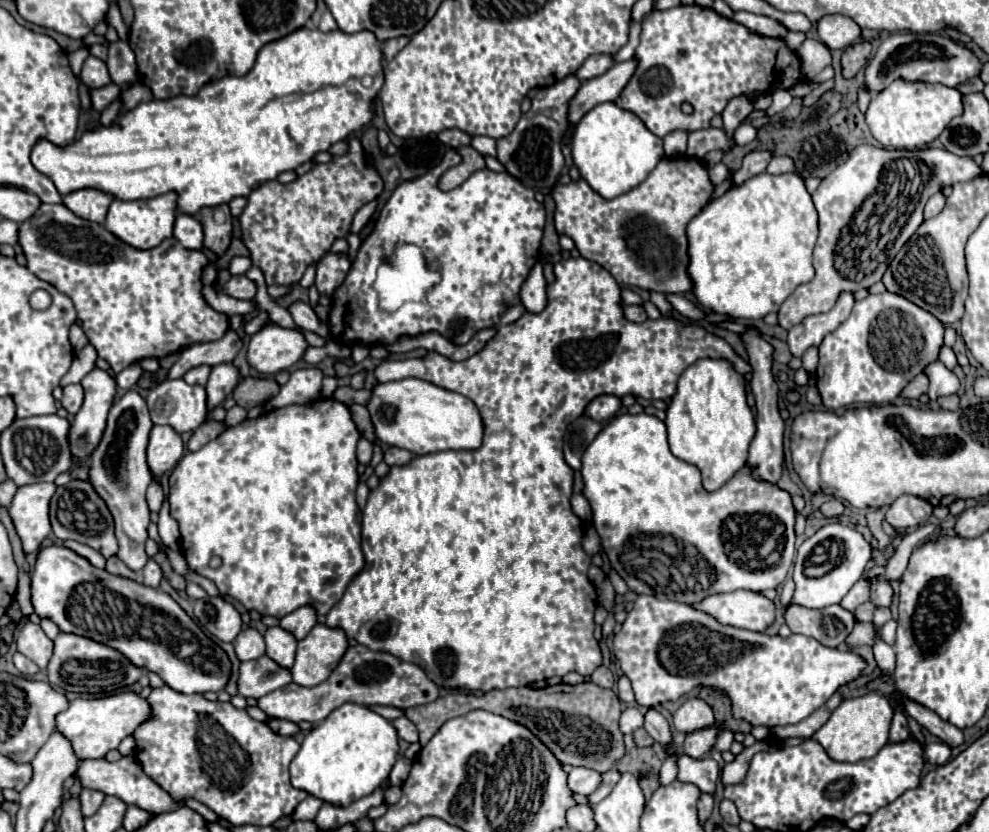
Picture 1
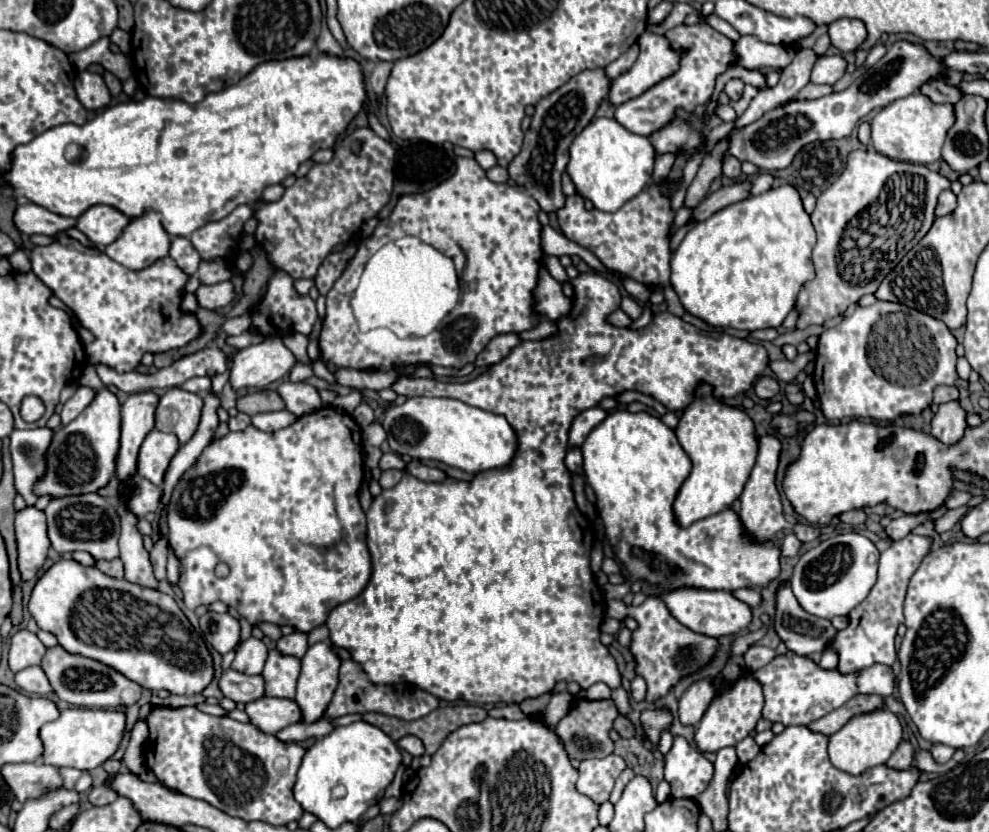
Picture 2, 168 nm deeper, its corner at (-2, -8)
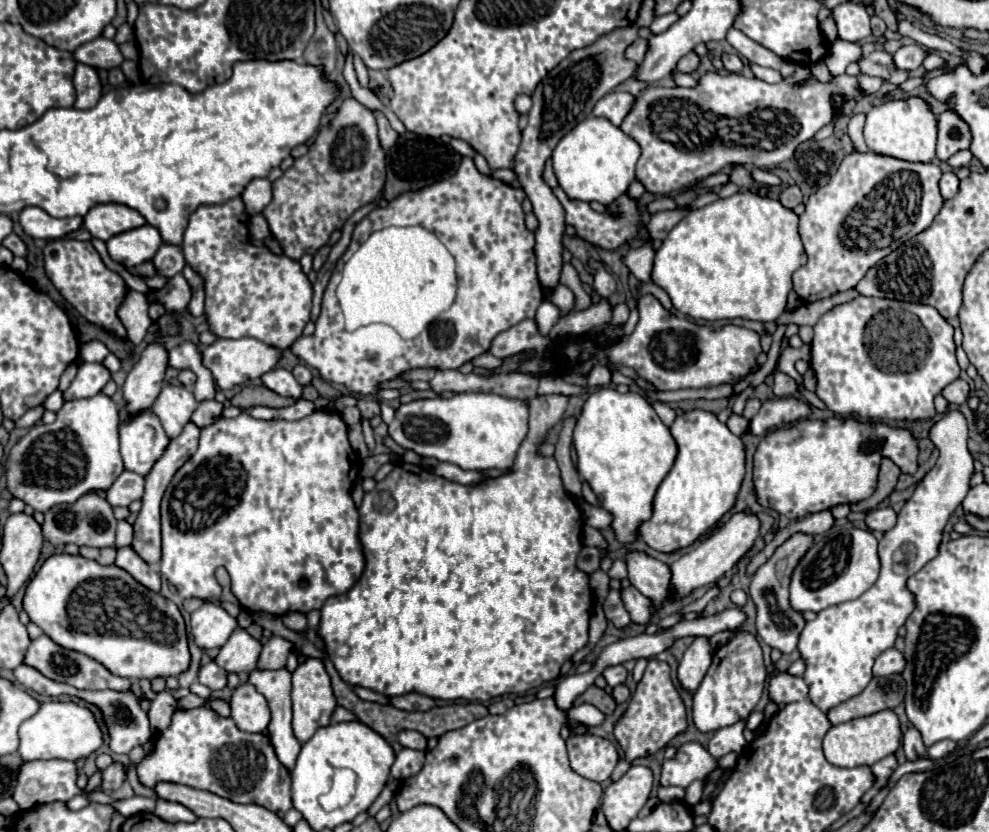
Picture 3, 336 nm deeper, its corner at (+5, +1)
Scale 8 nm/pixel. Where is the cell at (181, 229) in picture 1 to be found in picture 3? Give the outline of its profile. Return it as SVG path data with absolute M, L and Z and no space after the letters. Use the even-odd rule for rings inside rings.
M162 244L160 250L156 252L156 256L152 258L152 262L156 266L156 272L166 278L172 278L174 274L182 272L182 268L186 266L182 248L176 244Z

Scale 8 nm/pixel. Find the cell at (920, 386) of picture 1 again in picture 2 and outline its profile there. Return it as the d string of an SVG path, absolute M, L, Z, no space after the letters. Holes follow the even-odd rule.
M941 385L939 389L935 389L933 405L941 405L941 403L949 403L949 401L959 401L959 389L957 387Z

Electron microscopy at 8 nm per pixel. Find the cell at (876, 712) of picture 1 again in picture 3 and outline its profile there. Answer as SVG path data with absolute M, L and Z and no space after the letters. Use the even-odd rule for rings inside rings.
M884 710L884 712L876 712L872 716L864 716L864 718L856 718L852 722L846 724L838 724L832 726L826 736L824 736L824 756L830 764L834 766L842 766L842 768L854 768L854 766L872 766L874 762L882 760L888 754L894 754L900 746L900 722L898 716L892 710Z

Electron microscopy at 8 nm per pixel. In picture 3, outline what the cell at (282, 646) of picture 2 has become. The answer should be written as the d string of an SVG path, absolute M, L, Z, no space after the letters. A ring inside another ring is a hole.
M272 636L264 644L264 650L262 650L260 660L258 660L258 668L268 668L268 670L282 668L286 664L286 658L288 658L292 646L294 644L290 640L280 638L280 636Z

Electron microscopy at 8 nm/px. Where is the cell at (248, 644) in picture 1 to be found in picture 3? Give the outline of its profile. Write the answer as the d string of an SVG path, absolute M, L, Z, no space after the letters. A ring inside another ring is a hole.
M236 628L228 642L220 648L214 662L228 672L252 672L260 658L260 648L262 644L256 638L252 638L244 628Z

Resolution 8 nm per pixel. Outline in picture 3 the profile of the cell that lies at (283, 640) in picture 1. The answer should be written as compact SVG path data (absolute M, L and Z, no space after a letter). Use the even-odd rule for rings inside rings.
M254 668L248 682L262 692L270 704L272 720L268 724L268 738L274 744L278 760L292 770L300 752L300 742L292 732L292 702L290 702L290 680L288 668L278 668L276 672L264 672Z

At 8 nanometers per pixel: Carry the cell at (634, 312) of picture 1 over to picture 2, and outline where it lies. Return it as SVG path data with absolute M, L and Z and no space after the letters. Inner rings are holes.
M617 309L617 311L613 311L613 313L607 317L607 323L611 323L613 327L629 327L629 325L631 325L631 319L629 319L621 309Z

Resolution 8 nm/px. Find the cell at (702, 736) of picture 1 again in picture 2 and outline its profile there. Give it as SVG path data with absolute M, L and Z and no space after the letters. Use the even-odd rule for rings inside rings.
M745 671L739 679L729 683L721 693L715 695L709 709L705 711L703 719L697 725L695 731L695 743L701 751L719 751L723 747L737 745L741 739L745 739L761 719L763 709L763 691L761 683L751 675L751 671Z

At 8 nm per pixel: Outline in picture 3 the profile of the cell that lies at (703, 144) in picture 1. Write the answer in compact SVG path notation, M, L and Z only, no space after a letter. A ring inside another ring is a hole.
M732 166L732 170L730 170L730 182L738 184L740 190L744 192L744 190L750 188L752 178L750 178L750 172L744 166Z

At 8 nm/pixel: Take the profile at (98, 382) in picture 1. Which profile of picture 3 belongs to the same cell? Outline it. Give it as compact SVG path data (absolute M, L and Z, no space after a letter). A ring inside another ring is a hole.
M104 392L66 402L52 424L32 426L12 448L6 464L8 490L38 512L46 512L60 502L72 504L86 492L108 490L124 470L118 450L118 428L120 408Z

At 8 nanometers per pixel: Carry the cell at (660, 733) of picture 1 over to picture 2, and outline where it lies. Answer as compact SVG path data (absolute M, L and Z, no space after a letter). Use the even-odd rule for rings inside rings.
M675 737L673 749L665 755L665 781L671 785L671 797L695 799L707 789L713 777L713 763L683 737Z

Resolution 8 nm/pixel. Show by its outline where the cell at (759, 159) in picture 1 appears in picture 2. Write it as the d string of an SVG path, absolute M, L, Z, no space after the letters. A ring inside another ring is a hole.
M739 181L739 183L733 183L729 187L721 187L719 191L707 195L693 209L693 215L691 215L689 221L705 221L707 217L711 217L713 213L721 211L723 207L727 207L731 203L737 203L737 201L743 201L749 195L749 189L751 189L749 181Z

